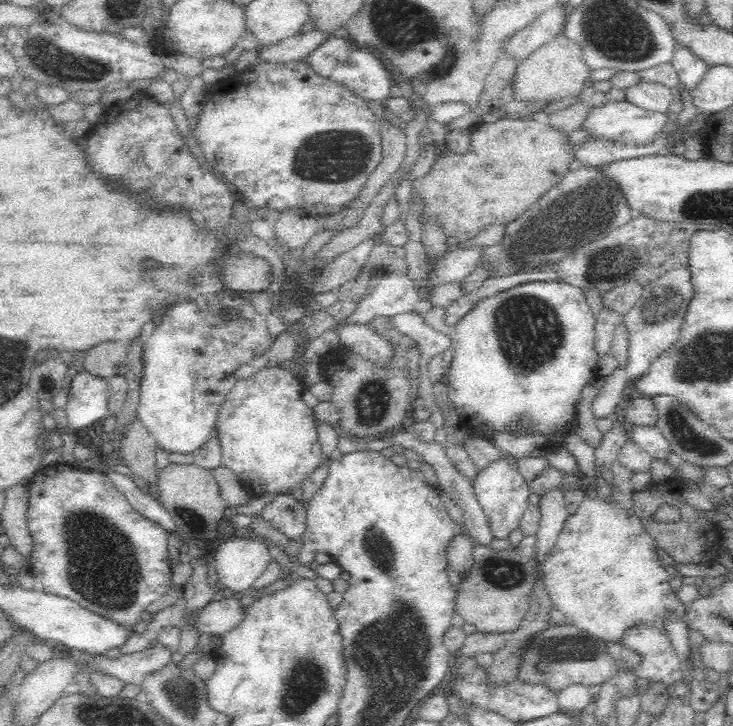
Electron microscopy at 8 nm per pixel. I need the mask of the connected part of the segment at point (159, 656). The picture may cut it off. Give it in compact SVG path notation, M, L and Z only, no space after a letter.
M161 643L148 647L142 652L122 656L120 660L107 660L100 658L98 669L113 674L124 681L125 684L141 685L148 672L160 670L172 661L172 654L176 651L168 649Z

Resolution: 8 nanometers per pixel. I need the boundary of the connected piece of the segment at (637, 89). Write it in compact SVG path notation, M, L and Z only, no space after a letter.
M642 80L626 89L627 99L638 106L667 112L672 101L672 87L651 80Z

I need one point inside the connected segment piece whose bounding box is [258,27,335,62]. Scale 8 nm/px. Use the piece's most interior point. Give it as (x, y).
(298, 46)

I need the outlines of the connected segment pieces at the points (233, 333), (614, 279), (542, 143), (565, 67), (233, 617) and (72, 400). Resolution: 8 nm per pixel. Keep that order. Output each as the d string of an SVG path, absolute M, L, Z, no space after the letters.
M180 306L152 329L143 352L137 419L157 448L194 454L213 436L217 411L235 380L228 374L270 348L266 320L252 310L248 322L216 326L216 320L208 318L208 314L196 314L192 306Z
M636 214L622 228L612 231L604 238L584 243L578 247L578 250L574 250L555 263L546 263L540 268L514 271L505 276L495 276L484 280L478 288L468 291L444 308L444 327L452 331L480 300L496 296L524 282L558 280L596 290L613 289L629 279L640 281L645 285L661 276L662 271L676 267L678 262L689 260L690 239L696 229L697 225L689 220L658 220L651 216Z
M500 118L490 123L479 122L470 131L470 152L458 155L445 149L432 169L412 182L412 191L419 192L428 201L424 217L439 217L446 234L460 242L470 240L490 224L507 225L524 214L566 176L578 150L578 146L572 144L570 134L552 126L547 119Z
M563 29L546 44L524 56L515 71L515 86L523 98L566 98L579 95L584 86L589 85L592 68L584 58L583 46Z
M239 595L211 602L202 611L200 629L202 633L212 633L223 636L230 632L244 620L248 619L248 606L241 603Z
M80 371L71 381L65 411L69 431L78 430L103 422L110 416L109 390L105 378L100 378L86 371Z

